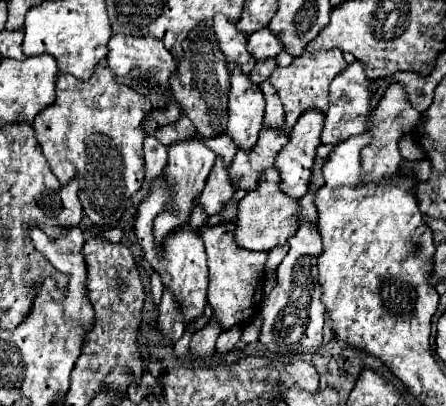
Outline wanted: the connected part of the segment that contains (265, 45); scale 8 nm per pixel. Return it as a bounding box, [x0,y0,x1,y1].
[248,29,282,61]

